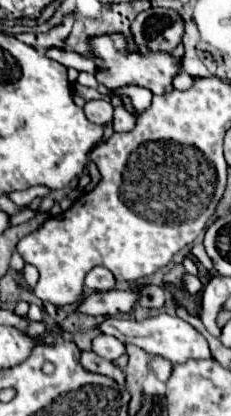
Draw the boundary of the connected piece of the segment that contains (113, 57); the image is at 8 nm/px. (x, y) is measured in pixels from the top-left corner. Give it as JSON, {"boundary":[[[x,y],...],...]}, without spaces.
{"boundary":[[[112,32],[112,34],[100,34],[96,38],[88,38],[92,42],[92,52],[98,62],[96,70],[96,80],[104,84],[106,88],[124,88],[124,86],[142,86],[148,88],[152,94],[168,94],[174,90],[174,76],[182,72],[180,60],[176,60],[168,52],[128,52],[128,38],[122,32]]]}

